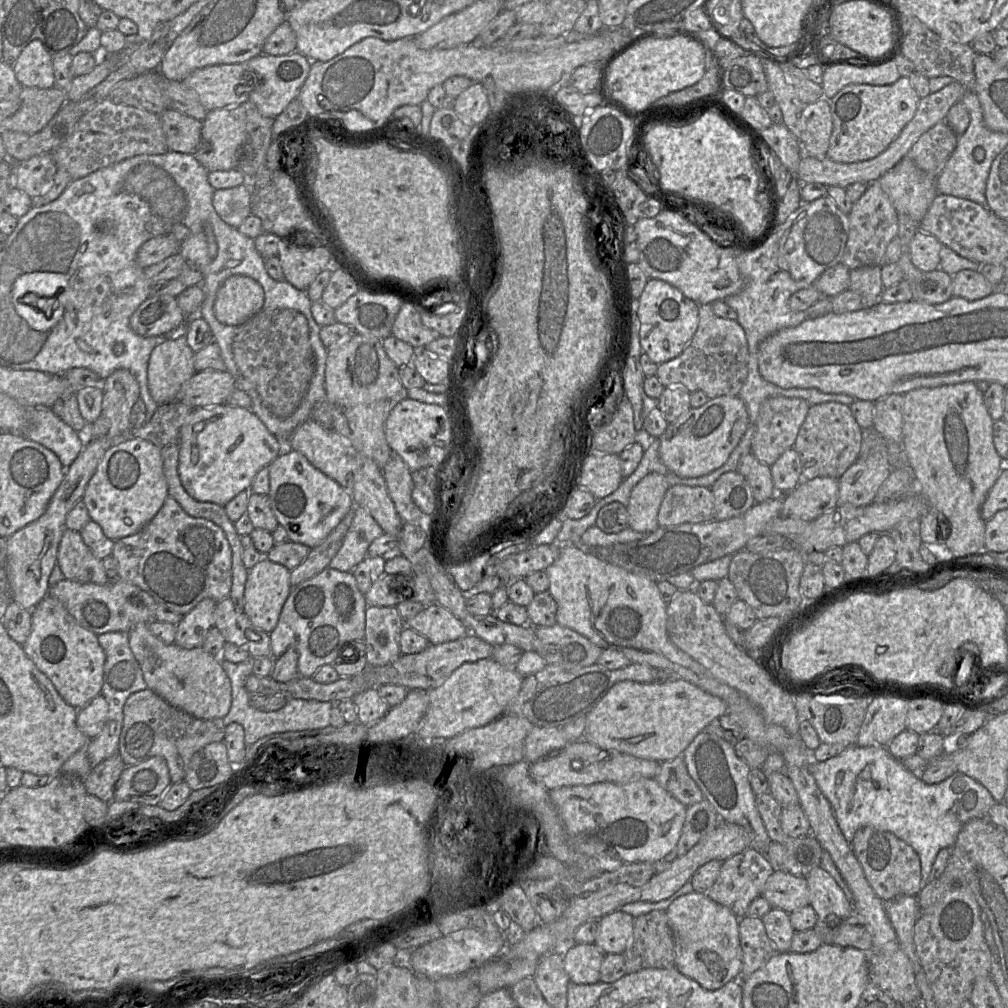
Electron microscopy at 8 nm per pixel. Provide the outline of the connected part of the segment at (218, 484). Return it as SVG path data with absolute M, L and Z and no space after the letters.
M229 404L195 408L180 430L179 478L195 500L225 507L240 492L250 490L259 470L269 466L282 450L282 440L270 433L251 409Z

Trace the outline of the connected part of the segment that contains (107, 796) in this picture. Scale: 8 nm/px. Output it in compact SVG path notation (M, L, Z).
M116 753L93 767L84 780L88 794L92 794L105 802L114 800L114 791L117 780L126 764L121 756Z

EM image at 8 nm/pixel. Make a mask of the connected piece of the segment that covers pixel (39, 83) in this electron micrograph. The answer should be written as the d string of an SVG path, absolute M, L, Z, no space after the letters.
M32 40L13 64L13 72L23 87L47 89L55 86L53 57L40 40Z

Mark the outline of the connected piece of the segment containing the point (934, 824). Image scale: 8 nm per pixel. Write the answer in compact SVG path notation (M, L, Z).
M854 744L844 747L838 755L823 762L814 762L810 754L807 767L830 803L839 829L848 843L851 844L858 829L872 826L894 834L915 850L921 863L921 889L928 883L938 852L954 845L960 830L968 821L987 818L989 809L996 803L982 784L959 771L940 783L926 784L919 778L918 772L905 768L884 746L861 747Z

